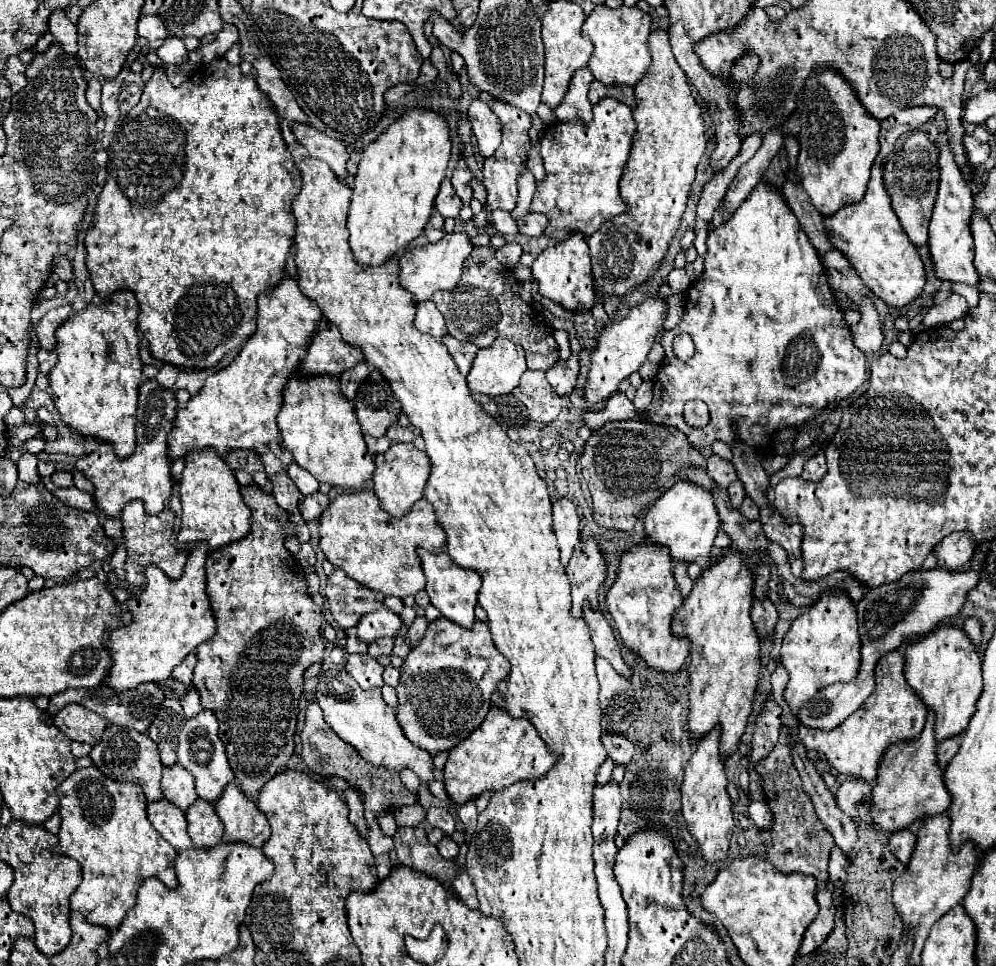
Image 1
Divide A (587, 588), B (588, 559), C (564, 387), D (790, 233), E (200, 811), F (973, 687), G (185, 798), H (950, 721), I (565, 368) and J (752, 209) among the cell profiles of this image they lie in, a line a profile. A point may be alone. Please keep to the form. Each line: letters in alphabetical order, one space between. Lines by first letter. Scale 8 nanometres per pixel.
A B
C I
D J
E
F H
G

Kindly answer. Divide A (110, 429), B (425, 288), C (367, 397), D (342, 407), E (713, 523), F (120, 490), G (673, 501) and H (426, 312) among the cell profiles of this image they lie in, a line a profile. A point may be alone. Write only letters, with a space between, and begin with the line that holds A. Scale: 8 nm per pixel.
A
B
C
D
E G
F
H

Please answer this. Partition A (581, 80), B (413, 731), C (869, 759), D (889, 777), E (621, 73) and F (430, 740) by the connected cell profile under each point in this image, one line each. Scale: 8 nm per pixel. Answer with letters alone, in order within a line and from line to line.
A
B F
C
D
E

